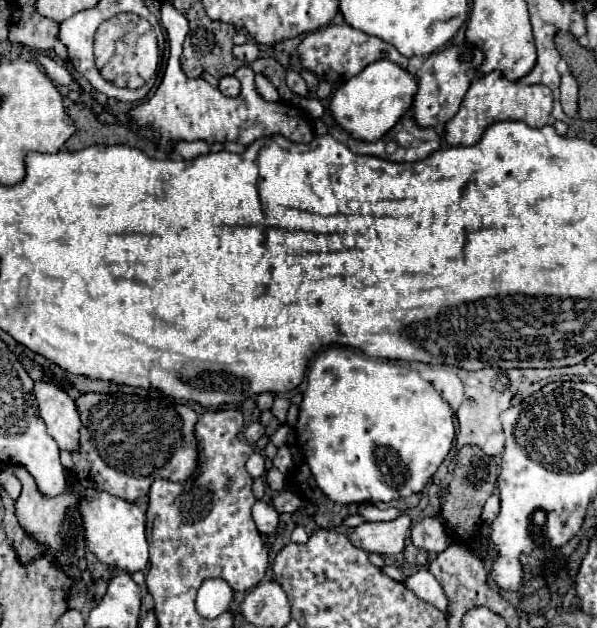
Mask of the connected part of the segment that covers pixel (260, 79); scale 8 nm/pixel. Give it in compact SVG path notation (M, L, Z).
M257 75L255 77L255 89L257 93L265 99L265 101L279 101L279 93L275 91L275 87L271 85L271 81L263 75Z

